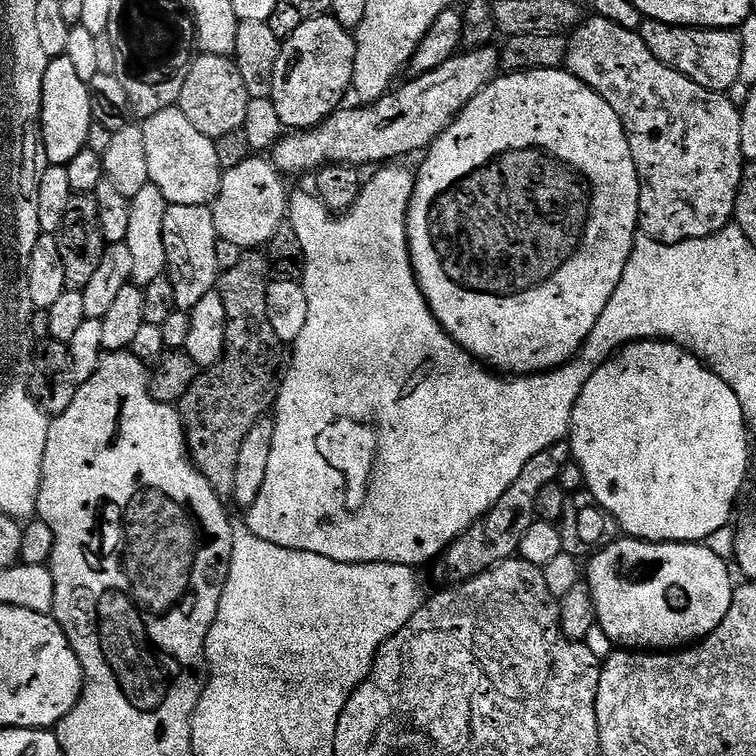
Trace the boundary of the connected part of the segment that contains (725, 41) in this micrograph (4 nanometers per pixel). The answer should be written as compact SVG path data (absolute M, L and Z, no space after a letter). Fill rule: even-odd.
M645 19L638 31L643 47L649 48L647 51L651 56L658 58L666 66L678 70L678 74L686 74L686 78L698 82L698 86L706 86L706 90L727 94L735 83L741 81L742 38L739 31L726 28L681 28L679 24L667 24L650 19Z

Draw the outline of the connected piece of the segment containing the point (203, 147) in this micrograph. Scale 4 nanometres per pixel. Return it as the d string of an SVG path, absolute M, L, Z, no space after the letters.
M173 106L162 110L158 114L147 117L143 121L144 137L146 138L146 166L148 167L148 179L158 190L162 190L162 198L166 198L169 204L178 206L208 206L215 201L220 193L220 177L222 169L216 153L216 142L213 137L202 134L182 114L179 107Z

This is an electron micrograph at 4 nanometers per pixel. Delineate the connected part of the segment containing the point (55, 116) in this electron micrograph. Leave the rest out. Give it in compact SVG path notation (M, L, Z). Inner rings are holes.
M65 55L51 59L46 74L40 77L43 86L42 132L49 165L67 166L87 145L89 128L94 123L88 85L78 77L73 63Z

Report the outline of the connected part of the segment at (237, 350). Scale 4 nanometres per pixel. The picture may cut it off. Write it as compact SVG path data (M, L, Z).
M244 250L235 267L222 272L218 281L218 291L226 306L224 356L212 368L203 369L197 375L196 381L192 383L190 390L186 390L178 405L192 463L206 478L206 482L214 486L214 490L221 498L231 497L242 441L246 439L246 434L250 434L254 422L258 422L275 409L282 373L286 368L286 345L278 338L278 334L274 334L274 326L270 326L270 314L266 310L269 283L270 265L267 255L260 250Z

